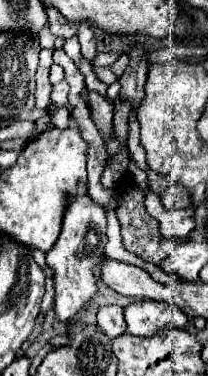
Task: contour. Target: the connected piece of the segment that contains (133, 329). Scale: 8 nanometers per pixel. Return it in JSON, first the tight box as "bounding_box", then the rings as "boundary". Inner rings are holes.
{"bounding_box":[124,301,188,335],"boundary":[[[138,301],[124,309],[124,319],[128,323],[128,333],[132,335],[154,335],[160,329],[174,325],[178,329],[186,329],[188,317],[176,309],[176,305],[168,305],[168,301]]]}

